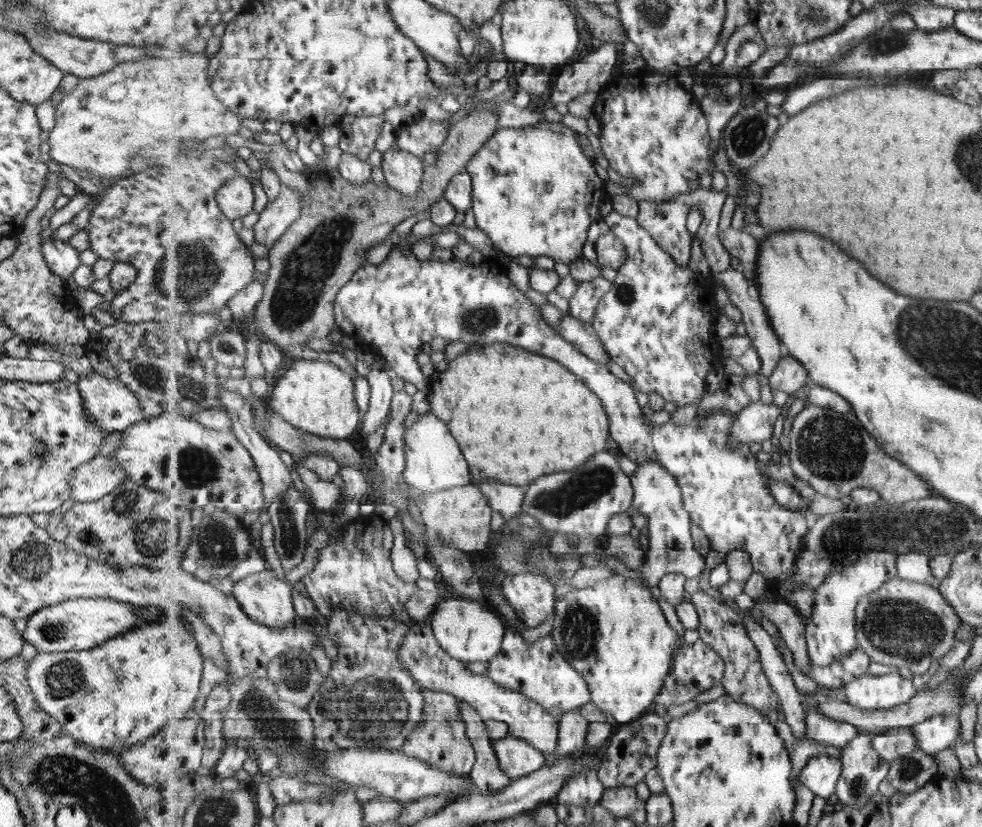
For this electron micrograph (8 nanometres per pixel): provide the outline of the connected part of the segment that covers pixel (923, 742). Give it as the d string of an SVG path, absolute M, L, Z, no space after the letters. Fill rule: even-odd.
M937 715L912 727L918 748L929 755L955 744L960 728L958 715Z

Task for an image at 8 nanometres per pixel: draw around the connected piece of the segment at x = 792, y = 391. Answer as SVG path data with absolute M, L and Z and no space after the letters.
M791 353L783 356L783 362L779 362L779 370L771 376L773 391L779 388L789 396L795 395L806 386L810 376L805 365L793 357Z

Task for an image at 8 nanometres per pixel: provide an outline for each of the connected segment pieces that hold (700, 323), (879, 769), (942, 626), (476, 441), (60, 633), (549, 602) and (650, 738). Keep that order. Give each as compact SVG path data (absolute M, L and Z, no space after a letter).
M611 211L605 218L610 230L623 241L628 254L624 265L617 270L612 289L596 308L592 322L612 360L631 377L631 386L647 395L661 394L665 402L673 402L676 409L702 402L708 393L707 373L722 369L722 343L713 338L713 322L721 312L709 312L715 306L713 285L709 276L679 266L675 259L639 224L637 218Z
M861 731L849 744L841 751L842 759L842 778L838 782L836 790L837 800L843 806L847 805L851 808L863 808L869 804L869 801L878 792L881 782L888 778L890 773L889 761L882 758L882 755L872 746L874 734Z
M899 576L887 581L877 592L864 596L856 613L858 644L870 655L872 662L910 668L916 674L929 670L933 660L954 649L958 643L957 630L965 624L940 590Z
M510 343L472 345L468 351L461 353L450 361L444 371L435 371L430 377L430 387L432 399L429 413L443 420L449 430L453 432L453 436L459 440L461 450L465 454L465 458L469 460L472 480L475 482L481 482L483 478L497 478L503 484L513 484L526 488L533 481L537 481L537 478L543 476L543 474L555 474L555 472L561 472L561 470L573 471L578 469L577 466L581 468L588 461L591 461L591 458L604 452L609 447L609 437L612 437L610 434L610 419L608 418L606 408L603 407L602 400L599 399L599 395L595 394L591 387L586 385L584 379L579 375L573 374L563 363L530 351L521 345L515 346Z
M111 598L67 599L51 606L44 606L26 618L25 628L21 633L22 640L31 644L38 653L89 650L101 645L108 638L135 628L137 614L131 610L137 608L140 607L127 602L117 602Z
M543 573L509 575L502 580L508 600L521 619L523 628L537 628L554 614L557 599L555 583Z
M653 712L645 714L639 720L619 725L609 740L608 747L603 749L602 763L598 777L606 788L615 788L629 785L635 788L635 784L645 780L647 772L656 768L658 763L659 747L662 738L667 734L668 720Z

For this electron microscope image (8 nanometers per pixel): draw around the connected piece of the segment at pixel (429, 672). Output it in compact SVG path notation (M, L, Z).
M432 619L418 622L409 622L410 632L406 634L398 648L398 655L402 658L402 666L415 675L419 686L433 691L443 691L454 694L458 699L468 702L482 716L484 720L506 722L509 727L509 736L525 739L531 746L550 755L556 751L558 745L559 721L544 706L532 701L527 695L516 690L497 686L491 678L483 674L475 674L467 668L467 664L453 658L442 647L442 643L434 635Z

